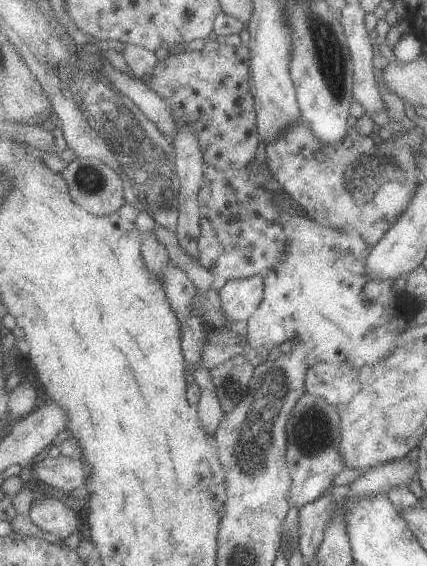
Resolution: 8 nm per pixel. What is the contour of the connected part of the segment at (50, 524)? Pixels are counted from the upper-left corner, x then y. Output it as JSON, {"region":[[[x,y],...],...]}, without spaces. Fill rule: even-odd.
{"region":[[[44,497],[35,500],[29,512],[31,519],[44,531],[53,533],[60,541],[78,533],[81,518],[73,507],[61,499]]]}

